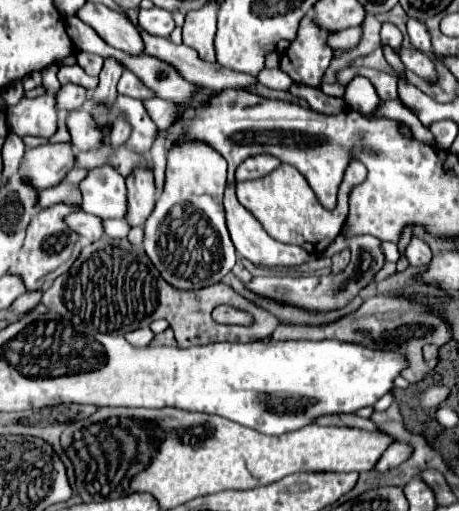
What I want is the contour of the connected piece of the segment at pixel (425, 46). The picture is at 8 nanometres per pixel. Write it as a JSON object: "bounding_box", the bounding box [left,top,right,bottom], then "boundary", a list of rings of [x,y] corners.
{"bounding_box":[406,19,432,53],"boundary":[[[408,19],[406,27],[408,27],[408,37],[410,37],[412,47],[418,49],[418,51],[428,53],[432,49],[432,43],[430,43],[430,35],[428,35],[426,27],[416,19]]]}

